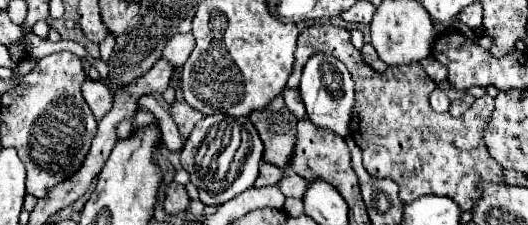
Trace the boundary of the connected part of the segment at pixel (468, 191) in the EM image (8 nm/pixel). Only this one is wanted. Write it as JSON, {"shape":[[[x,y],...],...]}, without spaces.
{"shape":[[[310,25],[300,33],[296,63],[286,89],[298,89],[300,71],[312,53],[328,53],[348,67],[356,83],[350,135],[362,149],[366,171],[372,177],[386,177],[400,185],[402,203],[410,203],[422,195],[448,195],[458,201],[462,209],[472,209],[482,197],[482,185],[506,183],[504,169],[490,159],[486,143],[482,143],[486,119],[490,119],[494,111],[494,99],[490,95],[476,99],[458,119],[450,113],[434,113],[428,97],[436,89],[436,83],[426,75],[420,63],[388,67],[384,73],[378,73],[352,45],[350,33],[334,25]]]}

